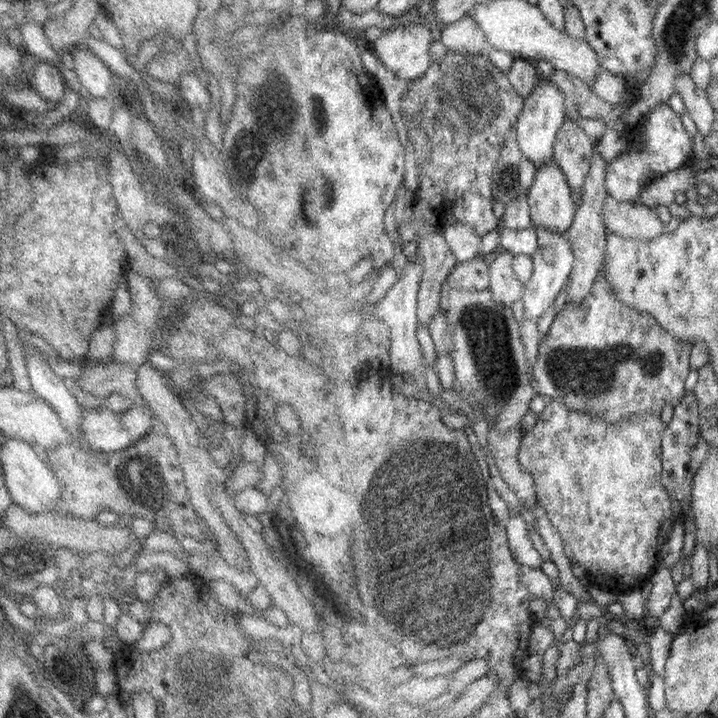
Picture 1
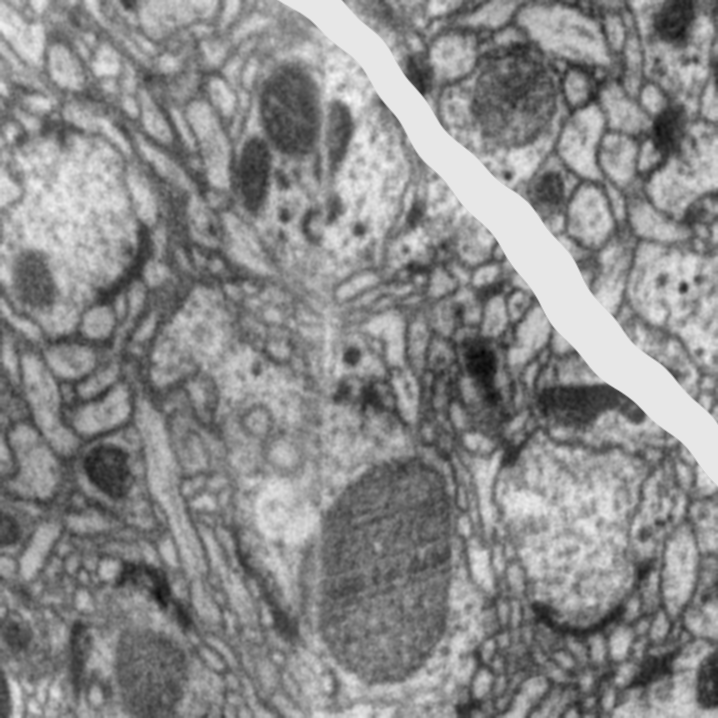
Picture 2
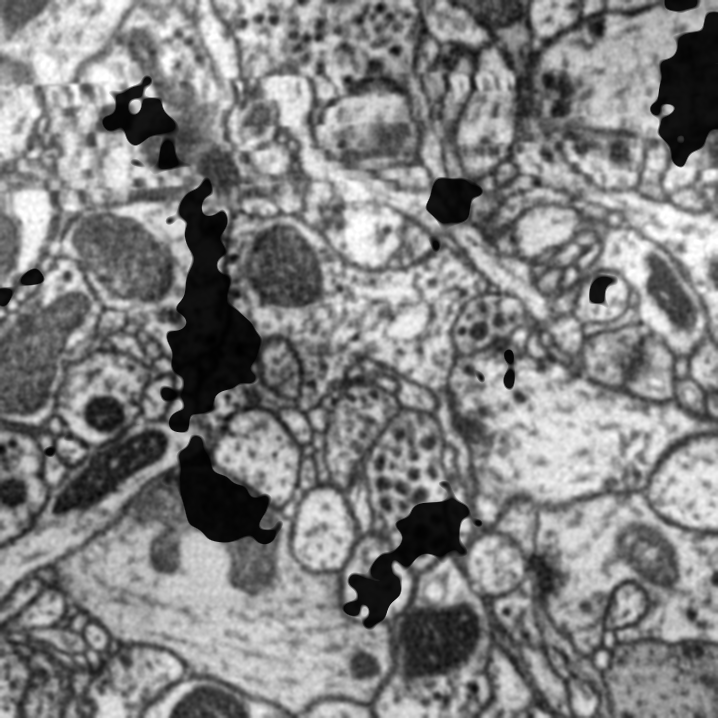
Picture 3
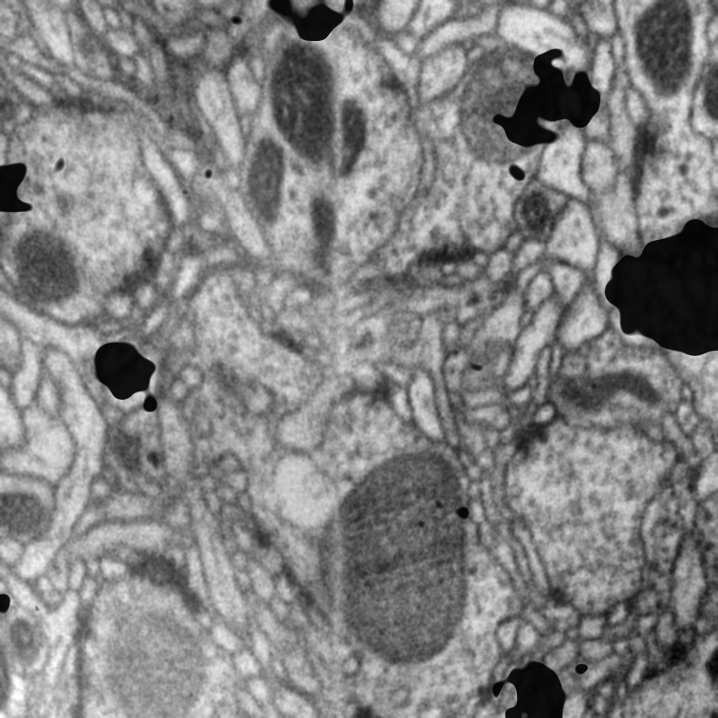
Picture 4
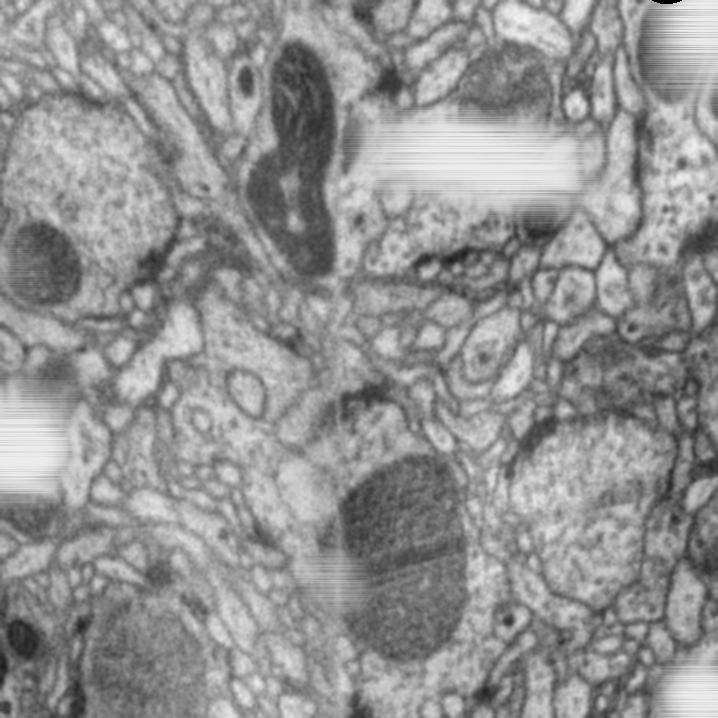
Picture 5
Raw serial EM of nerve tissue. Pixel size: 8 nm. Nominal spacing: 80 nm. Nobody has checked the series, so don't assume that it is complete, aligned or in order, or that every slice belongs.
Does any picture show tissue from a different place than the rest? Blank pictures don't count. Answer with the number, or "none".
3

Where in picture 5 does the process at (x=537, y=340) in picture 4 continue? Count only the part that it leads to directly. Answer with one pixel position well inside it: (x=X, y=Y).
(x=515, y=379)

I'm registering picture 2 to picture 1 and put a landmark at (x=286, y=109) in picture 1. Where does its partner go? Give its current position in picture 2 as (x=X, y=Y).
(x=303, y=114)

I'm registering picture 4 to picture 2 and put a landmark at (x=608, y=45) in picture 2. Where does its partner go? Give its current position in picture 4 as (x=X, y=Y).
(x=593, y=58)

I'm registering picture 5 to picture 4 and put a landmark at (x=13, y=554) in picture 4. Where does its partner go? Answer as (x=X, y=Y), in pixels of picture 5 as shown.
(x=13, y=554)

